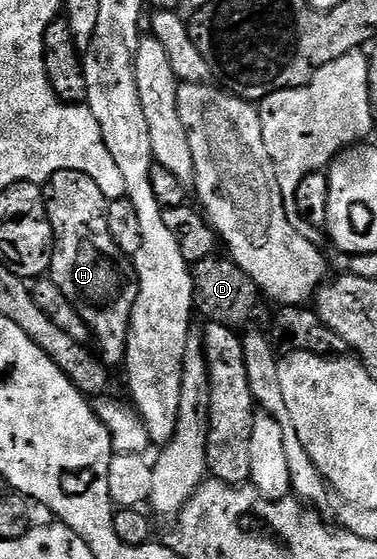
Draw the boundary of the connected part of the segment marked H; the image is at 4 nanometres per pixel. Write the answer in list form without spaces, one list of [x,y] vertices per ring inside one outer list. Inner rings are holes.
[[[56,171],[56,175],[44,182],[42,194],[54,232],[54,260],[50,262],[49,280],[54,281],[60,291],[64,291],[68,303],[76,307],[80,319],[84,319],[84,323],[90,328],[91,338],[95,342],[98,340],[97,352],[103,363],[107,367],[121,366],[126,359],[132,307],[138,294],[138,279],[134,275],[131,258],[122,253],[120,247],[116,247],[116,239],[112,239],[112,231],[108,231],[107,199],[100,187],[96,187],[96,182],[80,171]]]

